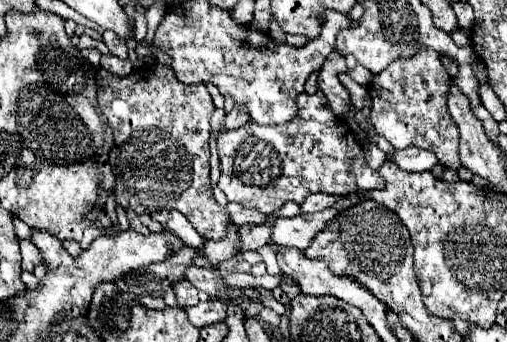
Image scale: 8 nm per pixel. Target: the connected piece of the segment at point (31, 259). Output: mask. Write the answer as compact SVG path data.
M19 239L19 247L21 247L21 267L23 267L23 271L33 271L41 263L41 255L39 255L37 247L33 247L33 243L29 239Z

